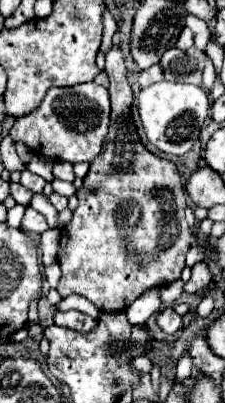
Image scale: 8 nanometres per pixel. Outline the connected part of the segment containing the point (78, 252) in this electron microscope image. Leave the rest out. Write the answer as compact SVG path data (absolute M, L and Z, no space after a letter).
M111 47L105 53L105 73L111 81L111 125L101 153L91 161L89 173L83 179L83 187L77 191L79 207L75 209L73 219L61 231L57 261L63 269L63 275L59 279L57 291L61 297L69 297L71 293L83 295L99 311L113 313L125 311L141 293L177 281L185 267L185 253L187 247L191 247L193 235L185 219L187 195L183 191L181 175L175 163L149 153L139 141L137 129L131 121L133 93L127 83L123 55L117 47Z

